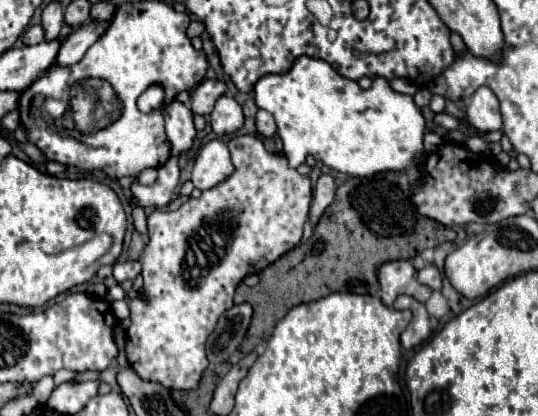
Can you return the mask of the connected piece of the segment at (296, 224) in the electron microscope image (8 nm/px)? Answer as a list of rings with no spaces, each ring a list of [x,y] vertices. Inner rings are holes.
[[[236,135],[228,141],[228,149],[230,149],[230,155],[232,155],[232,163],[234,163],[234,173],[232,177],[228,177],[224,183],[212,187],[212,189],[206,189],[200,199],[188,199],[184,205],[180,205],[180,209],[176,211],[152,211],[148,215],[148,235],[150,235],[150,241],[148,245],[144,247],[142,255],[140,255],[140,263],[142,263],[142,277],[144,277],[144,291],[148,295],[148,303],[144,301],[132,301],[130,303],[130,319],[132,319],[132,325],[128,327],[126,331],[126,355],[128,355],[128,361],[132,365],[132,369],[146,381],[158,381],[162,383],[164,387],[168,389],[194,389],[200,381],[200,375],[204,373],[204,369],[208,369],[210,361],[204,353],[204,343],[208,339],[208,335],[214,331],[216,323],[218,323],[218,317],[230,309],[234,303],[232,303],[232,297],[234,297],[234,291],[238,287],[238,283],[246,277],[246,275],[252,275],[252,273],[260,273],[262,269],[266,269],[270,263],[274,263],[278,257],[282,257],[284,253],[292,251],[300,239],[302,239],[302,227],[308,219],[308,211],[310,211],[310,201],[312,201],[312,181],[310,181],[310,175],[300,175],[296,169],[290,169],[288,167],[288,161],[286,157],[278,157],[278,155],[270,155],[264,147],[264,143],[256,137],[256,135]]]

